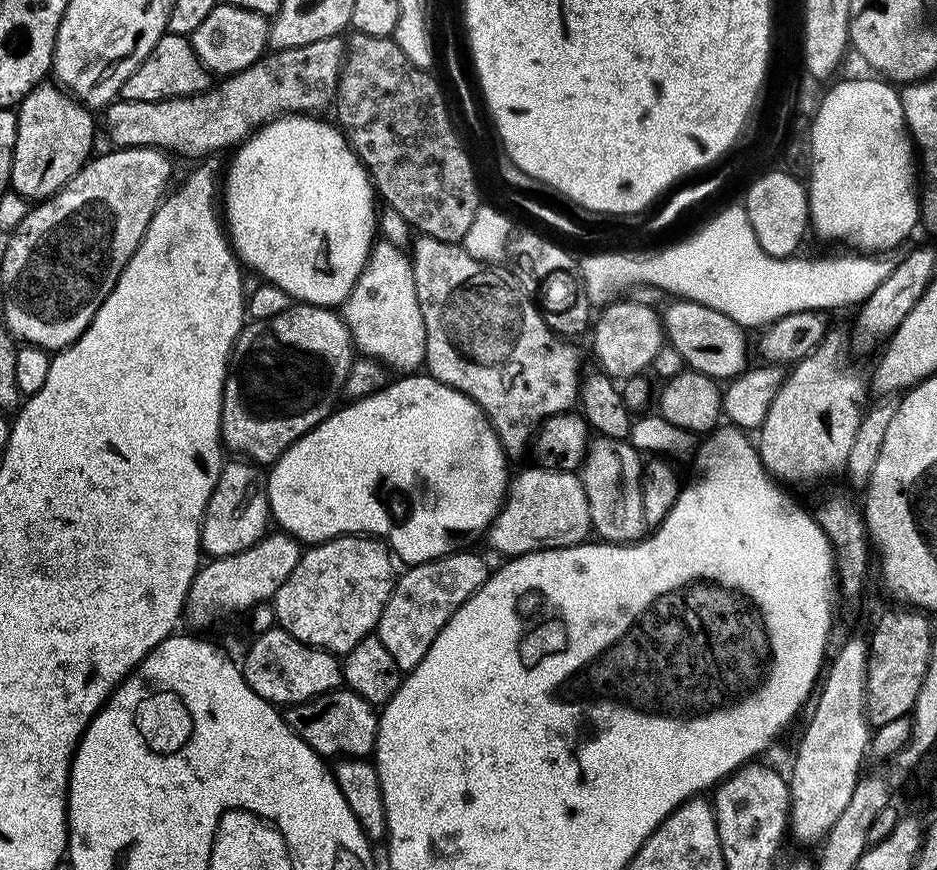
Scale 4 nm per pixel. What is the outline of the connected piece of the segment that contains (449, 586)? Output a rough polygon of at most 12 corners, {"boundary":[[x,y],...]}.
{"boundary":[[457,550],[397,575],[374,634],[416,669],[442,626],[487,582]]}

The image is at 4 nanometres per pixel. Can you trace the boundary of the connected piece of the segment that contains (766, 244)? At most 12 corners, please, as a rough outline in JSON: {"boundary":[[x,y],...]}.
{"boundary":[[792,172],[746,194],[749,220],[773,258],[810,228],[808,194]]}

